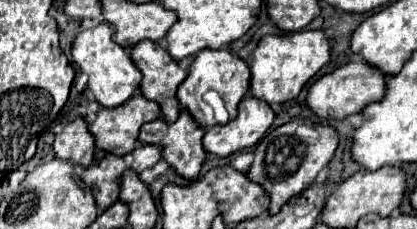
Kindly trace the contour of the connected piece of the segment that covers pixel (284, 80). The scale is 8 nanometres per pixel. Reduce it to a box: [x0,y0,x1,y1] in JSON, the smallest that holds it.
[249,30,329,104]

